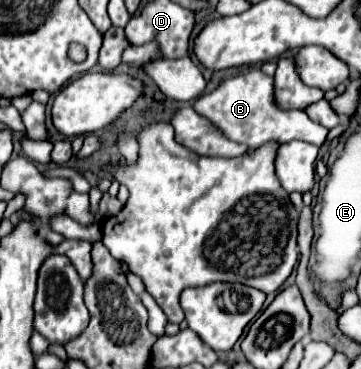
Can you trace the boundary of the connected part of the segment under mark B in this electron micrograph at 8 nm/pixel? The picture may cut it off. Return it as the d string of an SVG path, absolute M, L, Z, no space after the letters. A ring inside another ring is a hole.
M248 70L234 78L228 78L222 82L216 90L210 94L200 96L194 102L194 110L198 114L204 114L216 128L224 132L226 138L246 144L248 148L258 148L270 140L276 140L280 144L290 140L304 140L316 146L322 146L328 136L328 128L312 122L306 112L300 110L280 110L274 104L274 80L272 76L262 74L260 70Z

